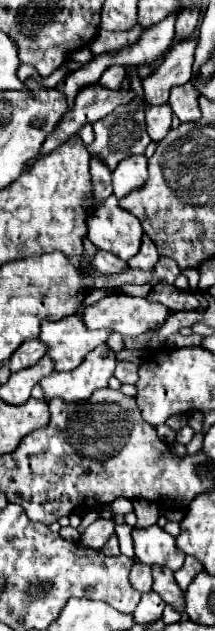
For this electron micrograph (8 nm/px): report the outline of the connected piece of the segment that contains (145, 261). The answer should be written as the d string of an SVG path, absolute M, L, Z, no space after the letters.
M145 234L143 240L141 240L139 254L133 256L133 260L129 260L127 264L131 268L143 268L143 270L147 270L147 268L153 268L157 264L157 260L159 260L159 252L157 252L153 240L149 240L149 236Z

